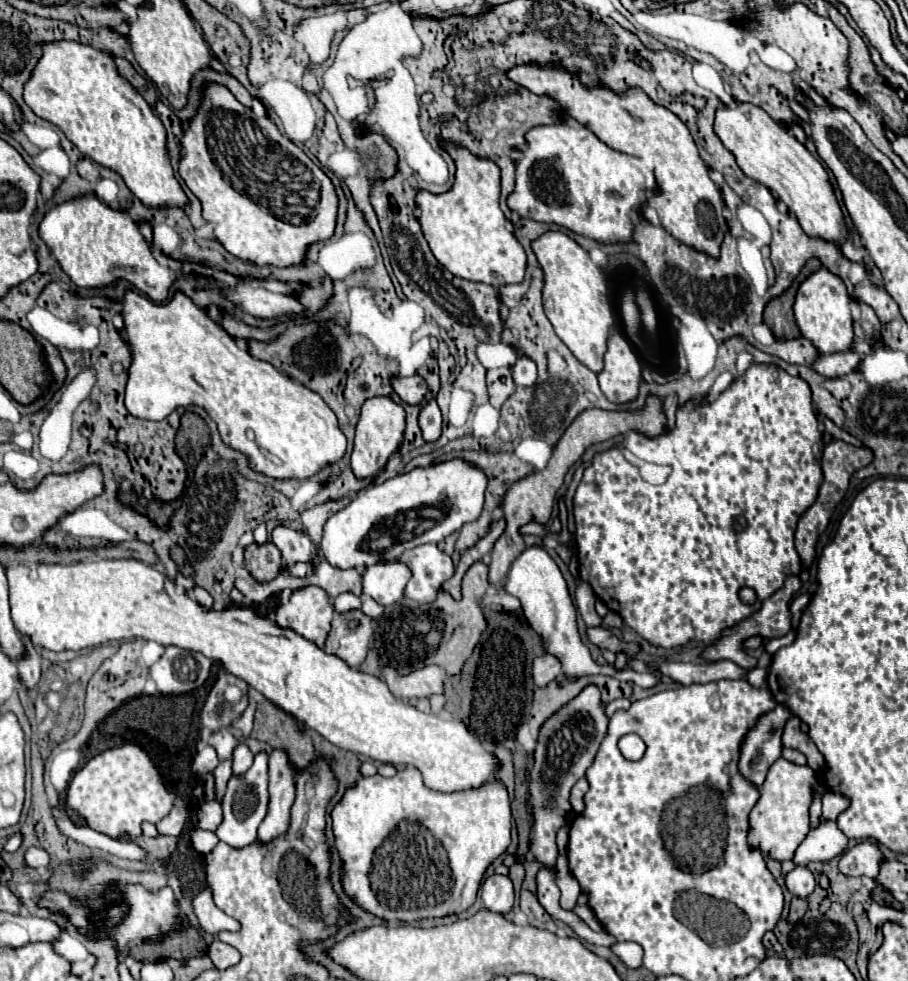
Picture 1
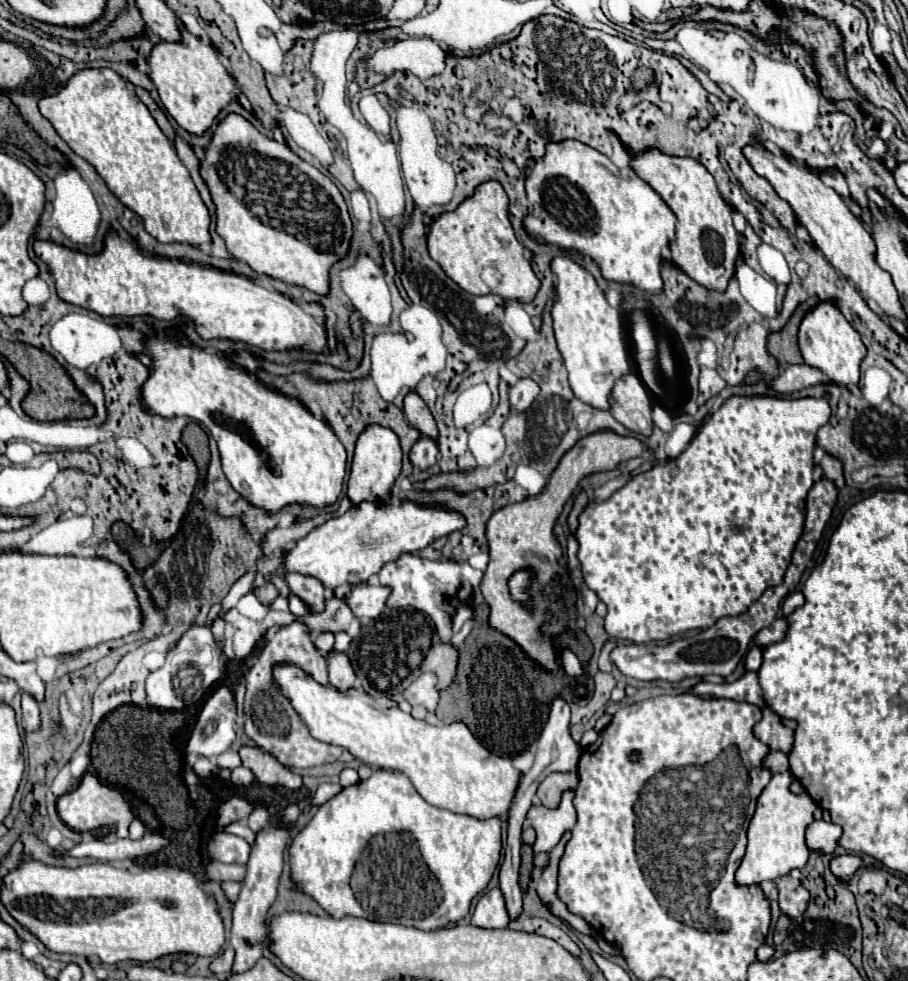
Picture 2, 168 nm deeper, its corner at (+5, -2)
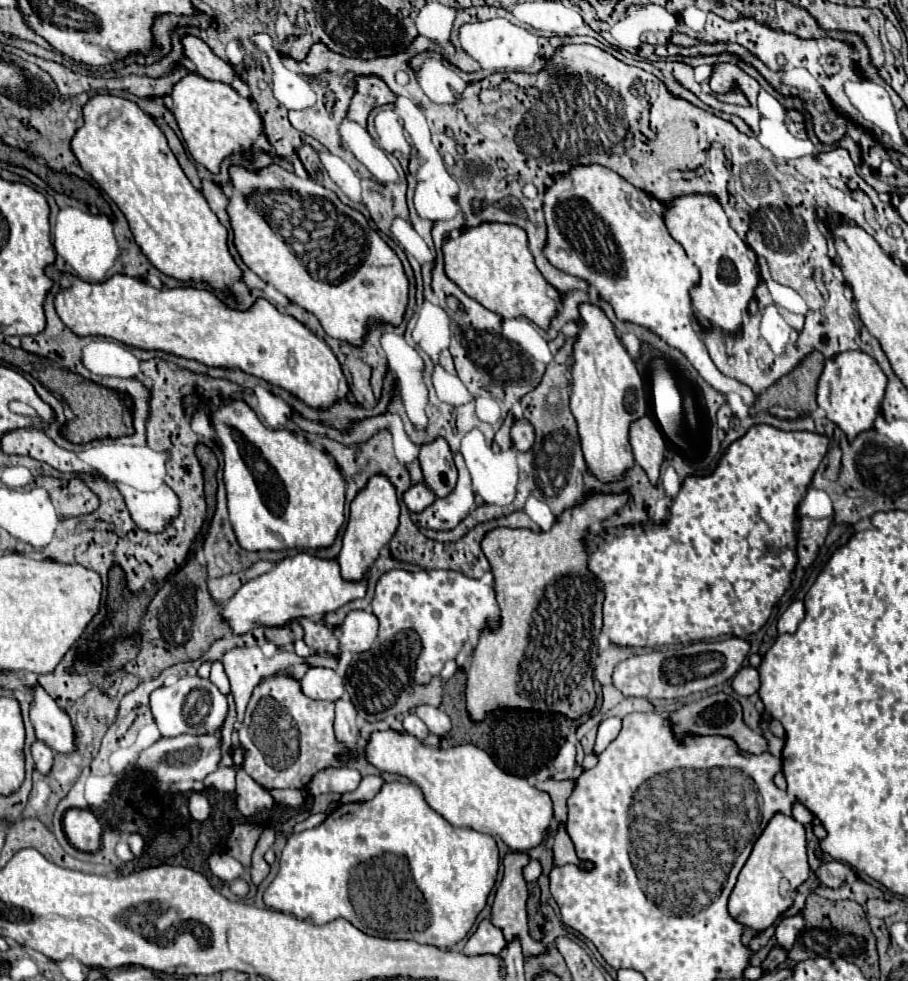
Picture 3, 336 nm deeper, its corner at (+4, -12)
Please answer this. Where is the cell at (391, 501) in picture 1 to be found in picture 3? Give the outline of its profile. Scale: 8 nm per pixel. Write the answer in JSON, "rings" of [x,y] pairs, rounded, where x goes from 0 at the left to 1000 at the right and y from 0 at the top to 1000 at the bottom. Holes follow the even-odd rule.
{"rings":[[[330,563],[322,569],[313,569],[311,573],[302,575],[302,579],[289,587],[284,587],[282,591],[275,591],[271,593],[242,622],[242,628],[244,632],[253,638],[253,642],[262,648],[271,648],[273,644],[278,644],[282,638],[315,638],[319,636],[322,632],[328,632],[328,630],[346,630],[346,628],[357,628],[361,624],[368,624],[372,622],[374,618],[383,616],[385,612],[392,612],[392,610],[401,610],[403,606],[403,591],[405,591],[405,585],[401,587],[399,593],[379,593],[379,589],[374,589],[374,577],[370,571],[355,571],[355,569],[348,569],[339,563]]]}

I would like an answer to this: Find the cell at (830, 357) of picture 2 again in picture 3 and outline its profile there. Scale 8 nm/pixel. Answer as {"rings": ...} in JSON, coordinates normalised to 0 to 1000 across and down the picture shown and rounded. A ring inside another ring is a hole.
{"rings":[[[930,359],[921,367],[910,367],[901,393],[901,414],[910,420],[910,426],[932,442],[934,449],[941,449],[945,442],[963,436],[963,428],[971,420],[969,414],[976,391],[978,385],[960,363],[952,359]]]}

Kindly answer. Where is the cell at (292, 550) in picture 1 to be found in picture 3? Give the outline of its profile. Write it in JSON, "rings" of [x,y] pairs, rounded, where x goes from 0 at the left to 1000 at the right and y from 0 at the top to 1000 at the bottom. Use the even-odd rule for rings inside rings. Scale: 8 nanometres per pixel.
{"rings":[[[333,630],[335,638],[335,654],[339,656],[344,667],[361,667],[361,669],[372,669],[372,654],[368,648],[368,640],[361,640],[355,636],[352,630]]]}

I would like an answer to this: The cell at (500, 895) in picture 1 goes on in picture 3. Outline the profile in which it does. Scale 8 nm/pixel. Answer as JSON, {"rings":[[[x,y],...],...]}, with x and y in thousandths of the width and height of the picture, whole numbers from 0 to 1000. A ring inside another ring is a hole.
{"rings":[[[540,936],[531,938],[526,948],[522,950],[522,954],[515,956],[513,964],[511,964],[511,972],[513,975],[526,975],[526,972],[551,972],[557,966],[557,958],[551,952],[551,948],[546,948],[546,944],[542,944]]]}

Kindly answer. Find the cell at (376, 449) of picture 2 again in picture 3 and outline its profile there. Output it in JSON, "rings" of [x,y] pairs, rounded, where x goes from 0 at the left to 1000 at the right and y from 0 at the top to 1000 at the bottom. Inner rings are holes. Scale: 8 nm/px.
{"rings":[[[421,483],[414,487],[407,487],[405,495],[390,508],[385,516],[385,530],[379,542],[377,563],[372,567],[374,585],[379,591],[396,593],[401,589],[401,585],[407,581],[407,577],[416,569],[419,561],[432,550],[438,538],[438,524],[441,524],[441,518],[436,510],[436,499],[427,491],[427,487],[423,487]]]}

